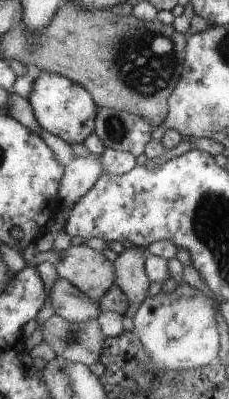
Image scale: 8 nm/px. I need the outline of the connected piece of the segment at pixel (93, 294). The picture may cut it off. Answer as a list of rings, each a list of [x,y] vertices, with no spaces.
[[[86,244],[71,245],[66,250],[37,252],[27,266],[36,267],[46,261],[54,265],[60,278],[78,287],[92,301],[99,302],[115,283],[114,263]]]

